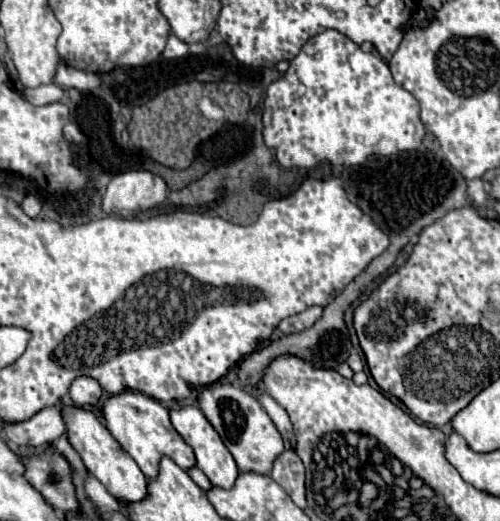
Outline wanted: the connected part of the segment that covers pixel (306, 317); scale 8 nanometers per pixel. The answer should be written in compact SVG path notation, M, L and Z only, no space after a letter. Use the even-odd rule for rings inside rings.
M311 306L311 308L307 308L307 310L301 312L301 314L283 318L283 320L279 322L279 328L281 328L285 334L301 332L301 330L313 326L313 322L317 322L317 318L321 318L321 314L323 314L323 308L321 308L321 306Z

